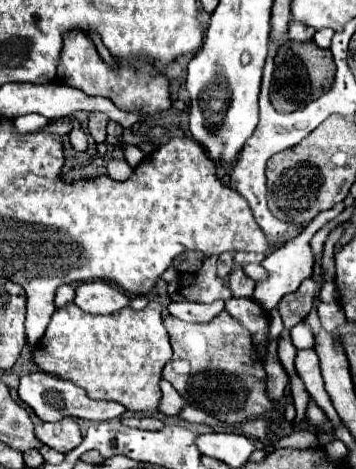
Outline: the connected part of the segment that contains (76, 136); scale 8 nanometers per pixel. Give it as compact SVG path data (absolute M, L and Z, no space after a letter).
M74 127L74 129L68 133L68 137L70 137L70 143L72 143L72 147L74 147L76 151L86 151L86 147L88 147L88 137L86 137L86 133L84 133L80 127Z

